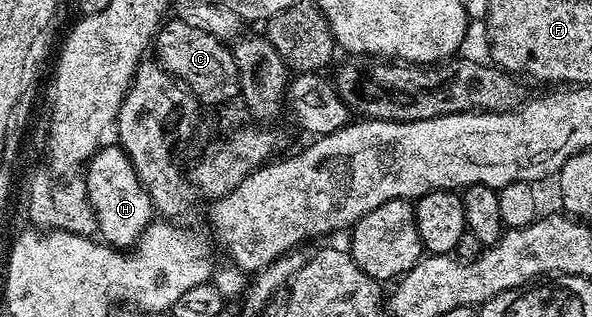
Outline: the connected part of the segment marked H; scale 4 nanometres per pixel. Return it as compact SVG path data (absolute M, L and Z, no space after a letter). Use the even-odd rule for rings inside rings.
M103 146L94 152L89 163L85 164L84 178L88 189L88 201L96 213L97 234L101 242L115 249L130 249L141 240L156 212L153 203L150 202L149 193L142 187L140 177L136 177L132 161L123 153L121 146L113 146Z

